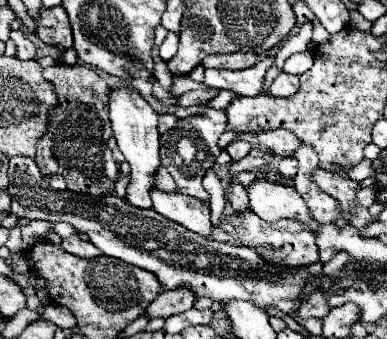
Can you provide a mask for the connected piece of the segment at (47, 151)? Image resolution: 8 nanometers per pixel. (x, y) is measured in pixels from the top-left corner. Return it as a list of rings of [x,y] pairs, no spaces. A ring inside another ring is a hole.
[[[53,65],[43,71],[43,77],[55,85],[59,107],[51,113],[49,133],[37,143],[35,163],[41,173],[59,173],[67,181],[67,189],[89,195],[113,193],[113,183],[119,173],[107,139],[113,135],[107,115],[107,83],[87,65]]]

